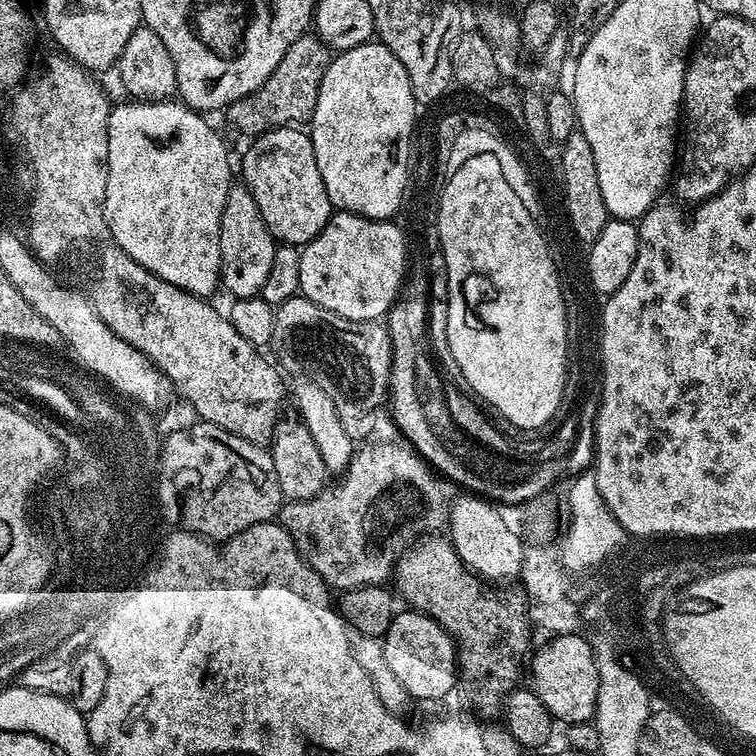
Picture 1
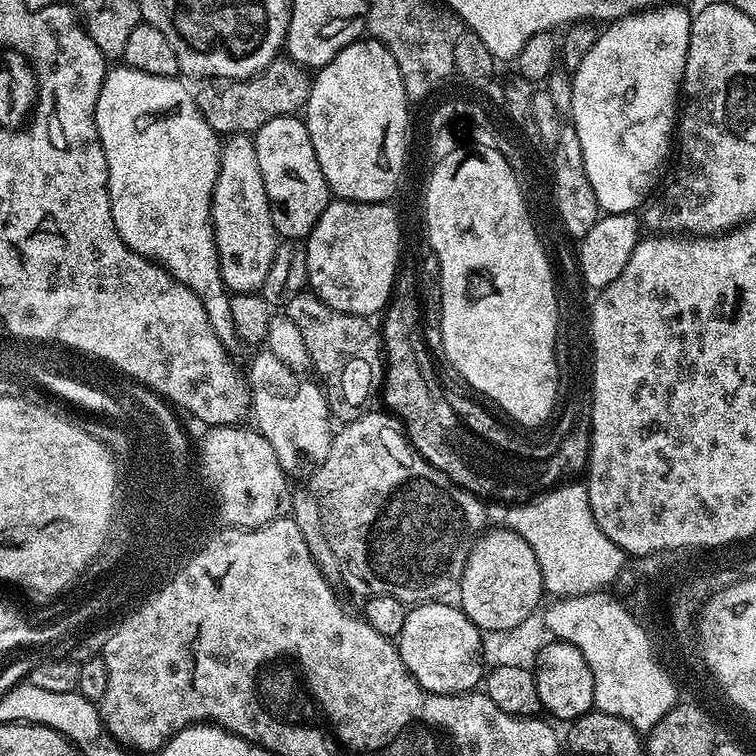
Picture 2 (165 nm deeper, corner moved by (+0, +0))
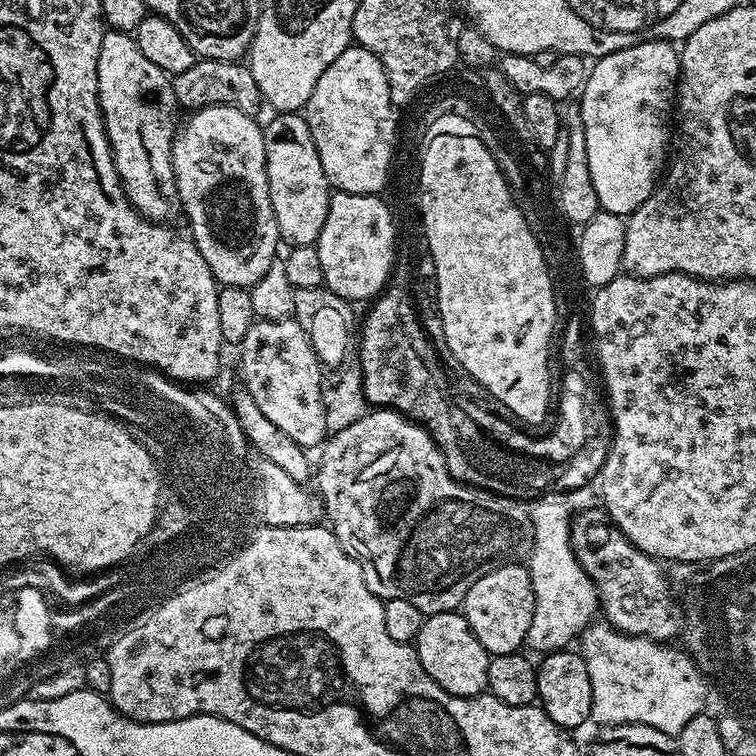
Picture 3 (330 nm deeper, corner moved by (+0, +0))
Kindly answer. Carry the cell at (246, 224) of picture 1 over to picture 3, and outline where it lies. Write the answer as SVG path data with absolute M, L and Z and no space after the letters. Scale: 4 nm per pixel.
M215 104L209 108L197 108L189 116L192 117L185 124L183 121L172 142L176 189L183 215L188 215L187 231L202 258L206 258L206 266L210 266L217 285L251 289L277 259L276 247L282 244L274 206L270 202L264 129L252 121L255 119L249 113L234 110L234 106Z

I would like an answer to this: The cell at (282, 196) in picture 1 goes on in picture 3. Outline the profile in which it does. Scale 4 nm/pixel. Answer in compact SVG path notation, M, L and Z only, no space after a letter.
M281 112L273 117L269 124L263 125L263 129L270 202L274 206L280 239L293 248L310 246L322 234L322 226L326 226L333 189L326 178L326 170L322 170L318 146L314 146L310 126L304 121L303 115Z

